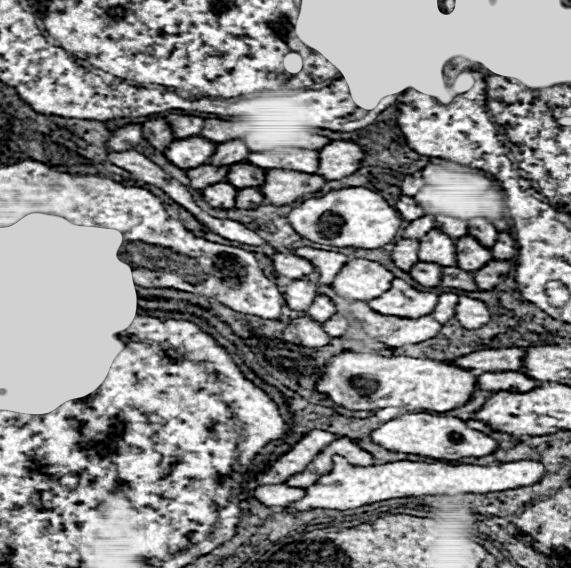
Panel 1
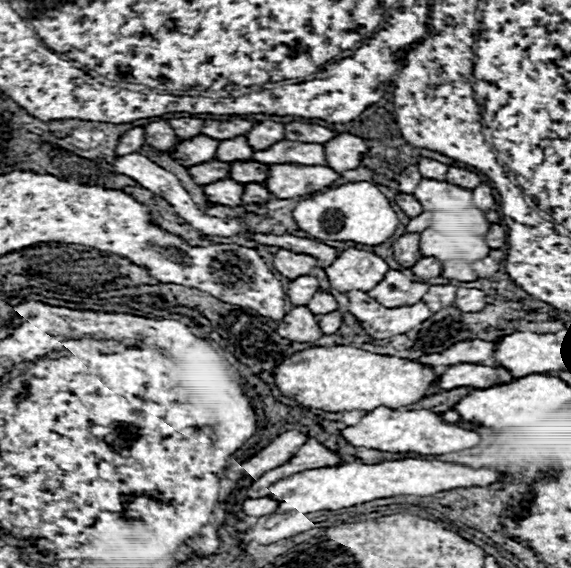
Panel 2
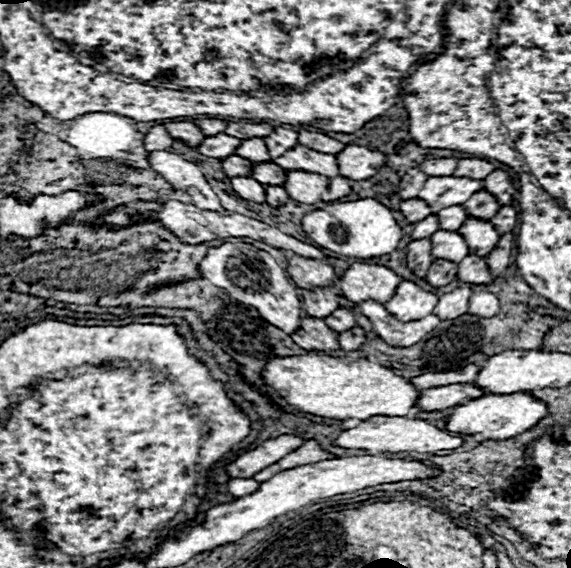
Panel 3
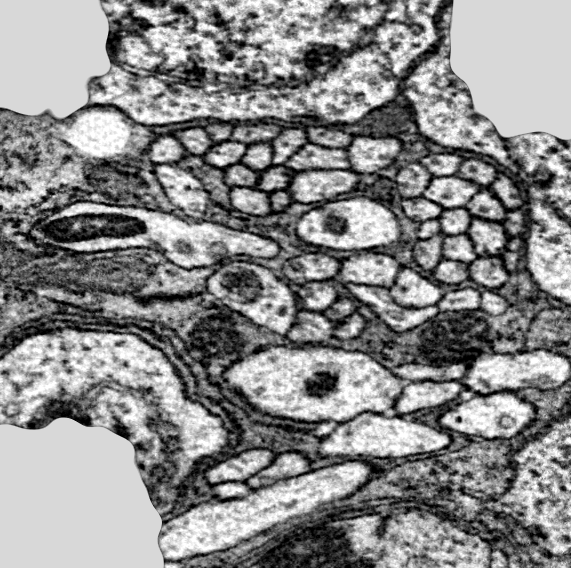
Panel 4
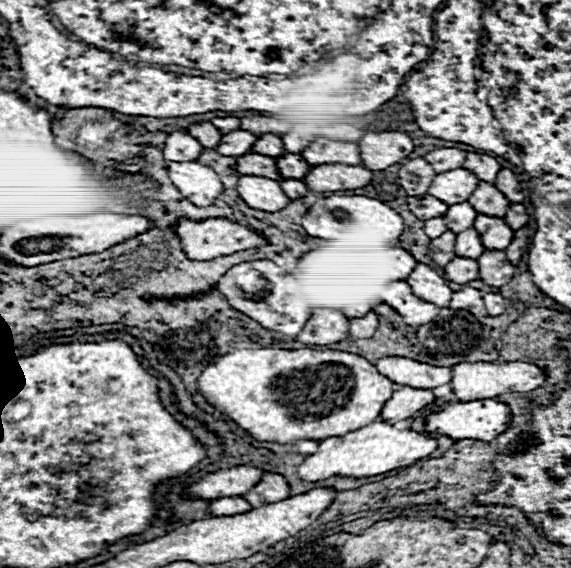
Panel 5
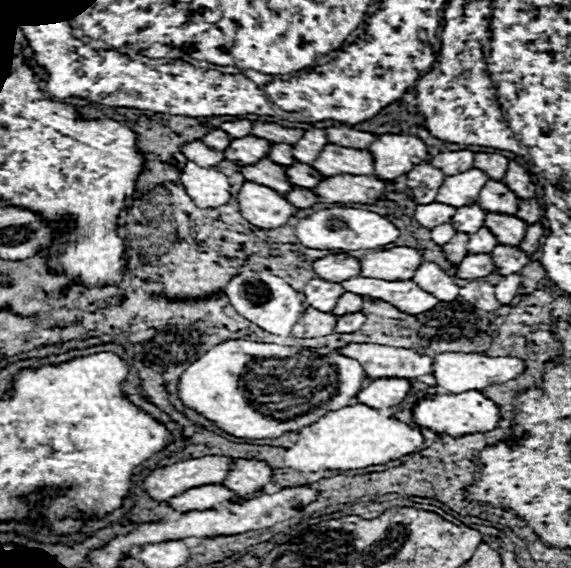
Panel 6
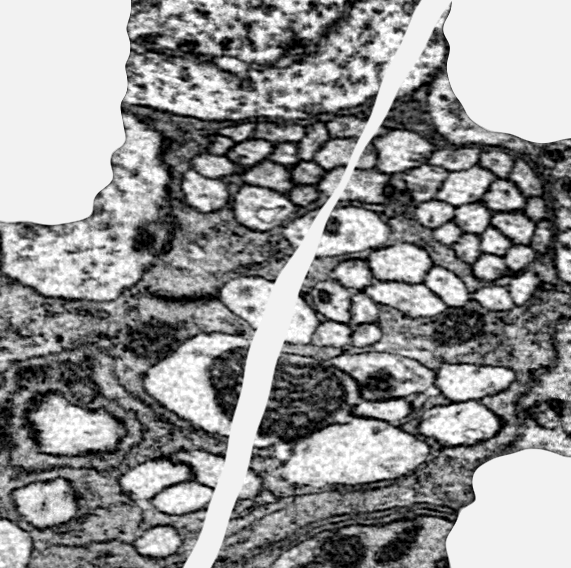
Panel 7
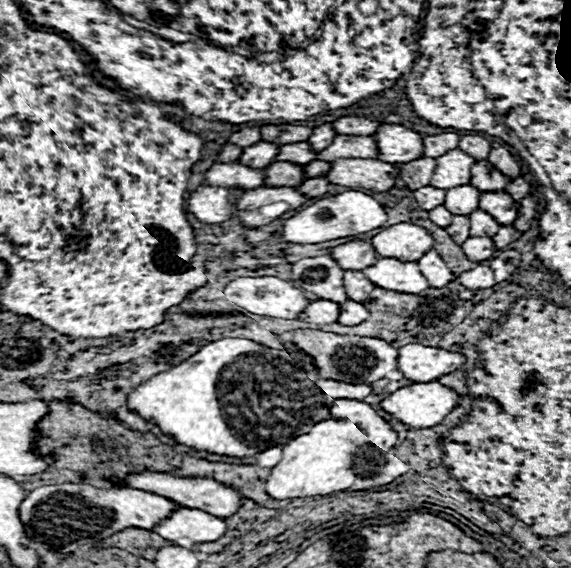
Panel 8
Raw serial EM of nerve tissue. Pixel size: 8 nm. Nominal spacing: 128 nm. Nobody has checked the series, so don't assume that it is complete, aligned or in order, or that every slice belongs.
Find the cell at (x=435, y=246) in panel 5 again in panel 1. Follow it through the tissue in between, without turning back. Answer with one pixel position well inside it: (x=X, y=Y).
(x=407, y=253)

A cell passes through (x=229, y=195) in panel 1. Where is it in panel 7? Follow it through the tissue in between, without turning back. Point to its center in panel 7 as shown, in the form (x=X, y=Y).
(x=249, y=200)

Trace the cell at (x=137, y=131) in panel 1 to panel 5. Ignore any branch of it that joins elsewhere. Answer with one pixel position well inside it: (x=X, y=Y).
(x=182, y=147)

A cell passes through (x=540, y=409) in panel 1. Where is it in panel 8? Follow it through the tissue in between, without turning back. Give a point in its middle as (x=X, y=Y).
(x=422, y=405)

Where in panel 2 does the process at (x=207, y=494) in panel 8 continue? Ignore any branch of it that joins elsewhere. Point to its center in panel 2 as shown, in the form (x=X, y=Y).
(x=311, y=455)

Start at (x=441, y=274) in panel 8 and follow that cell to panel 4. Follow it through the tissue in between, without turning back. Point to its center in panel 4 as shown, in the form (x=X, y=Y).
(x=411, y=290)

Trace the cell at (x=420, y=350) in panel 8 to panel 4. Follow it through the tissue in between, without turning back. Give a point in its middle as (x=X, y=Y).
(x=490, y=373)

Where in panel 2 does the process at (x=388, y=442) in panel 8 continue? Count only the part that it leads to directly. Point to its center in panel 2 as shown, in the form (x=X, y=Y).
(x=397, y=433)

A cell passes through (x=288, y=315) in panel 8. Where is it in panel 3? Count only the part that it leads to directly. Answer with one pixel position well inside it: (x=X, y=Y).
(x=252, y=276)

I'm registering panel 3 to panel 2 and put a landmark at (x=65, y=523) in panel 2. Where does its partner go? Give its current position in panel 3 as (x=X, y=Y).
(x=60, y=535)

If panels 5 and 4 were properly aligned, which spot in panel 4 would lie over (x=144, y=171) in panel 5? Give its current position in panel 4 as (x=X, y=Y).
(x=145, y=175)

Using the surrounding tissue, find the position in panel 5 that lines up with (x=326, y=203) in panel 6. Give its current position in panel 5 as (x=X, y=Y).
(x=326, y=192)

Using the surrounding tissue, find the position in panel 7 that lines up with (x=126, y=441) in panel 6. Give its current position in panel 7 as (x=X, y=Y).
(x=115, y=436)

